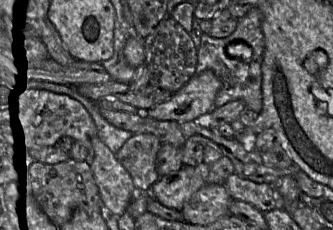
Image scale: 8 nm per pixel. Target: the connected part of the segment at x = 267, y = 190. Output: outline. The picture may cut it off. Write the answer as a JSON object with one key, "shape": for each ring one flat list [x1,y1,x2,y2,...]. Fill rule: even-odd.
{"shape":[[234,173,223,185,233,199,250,203,262,212,285,209,285,201,275,187,278,184,258,183]]}

